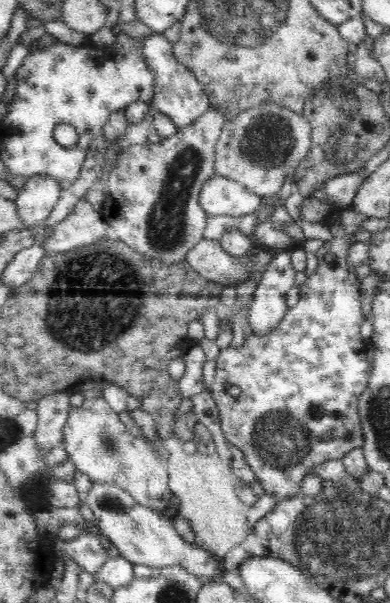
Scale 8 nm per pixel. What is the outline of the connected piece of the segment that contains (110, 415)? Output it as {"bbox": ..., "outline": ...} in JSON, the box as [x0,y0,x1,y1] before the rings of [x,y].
{"bbox":[60,397,173,512],"outline":[[[100,397],[85,400],[82,406],[69,412],[69,418],[62,430],[60,445],[67,452],[69,462],[74,464],[77,470],[89,476],[92,482],[113,483],[121,490],[128,492],[137,504],[162,512],[173,495],[169,489],[169,474],[162,467],[155,443],[155,440],[147,442],[147,440],[133,437],[121,422],[119,414],[110,408],[103,397]]]}

